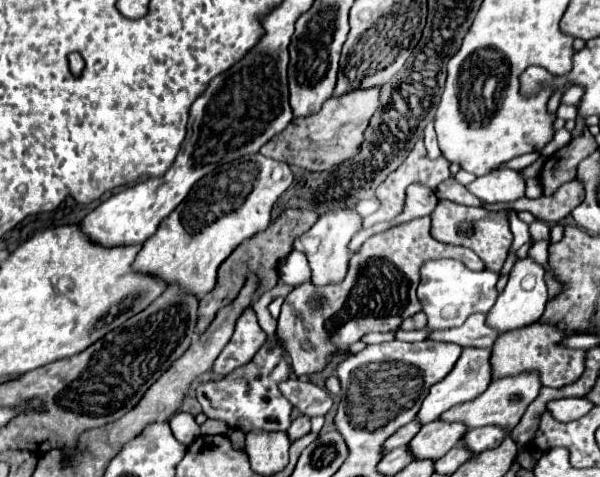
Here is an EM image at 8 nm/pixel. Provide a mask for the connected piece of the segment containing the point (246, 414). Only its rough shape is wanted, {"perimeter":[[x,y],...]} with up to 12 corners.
{"perimeter":[[281,343],[197,387],[203,413],[241,431],[287,431]]}

